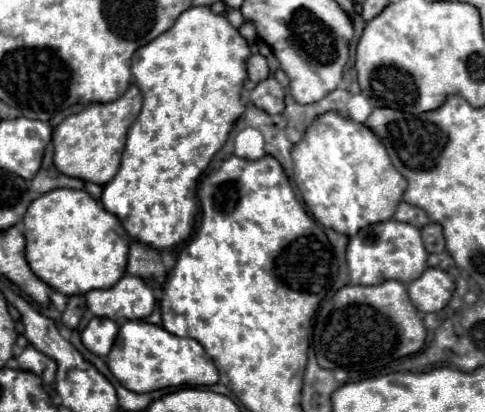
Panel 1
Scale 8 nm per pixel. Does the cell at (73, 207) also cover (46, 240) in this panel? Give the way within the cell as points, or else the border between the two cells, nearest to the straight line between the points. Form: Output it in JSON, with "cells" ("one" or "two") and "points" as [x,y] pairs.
{"cells":"one","points":[[57,209]]}

